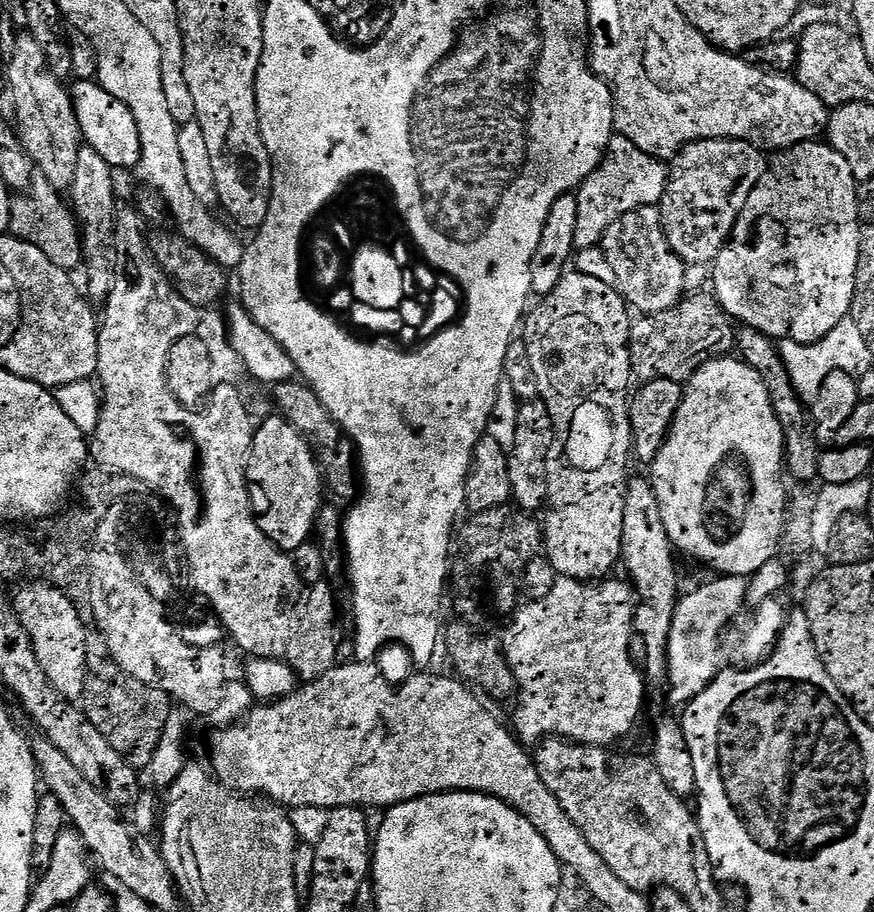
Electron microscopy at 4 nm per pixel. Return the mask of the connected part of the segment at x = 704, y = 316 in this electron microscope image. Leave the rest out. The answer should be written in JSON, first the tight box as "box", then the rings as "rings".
{"box":[630,292,729,382],"rings":[[[700,292],[697,296],[685,295],[665,312],[641,315],[633,323],[630,347],[635,379],[640,379],[640,382],[660,379],[684,382],[713,355],[712,347],[720,332],[727,330],[729,321],[715,295],[705,292]]]}

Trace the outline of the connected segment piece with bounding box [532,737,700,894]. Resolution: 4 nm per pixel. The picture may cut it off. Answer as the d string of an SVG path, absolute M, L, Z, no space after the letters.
M545 737L535 748L532 757L535 762L535 769L538 770L538 776L542 779L543 785L558 798L562 810L566 812L573 826L584 835L584 840L600 855L602 864L608 867L612 874L616 875L625 884L627 889L644 894L648 892L647 888L649 890L655 890L661 886L669 888L672 880L692 880L692 860L696 860L696 856L692 856L692 852L700 852L700 848L696 848L696 831L699 830L697 817L691 807L688 809L684 805L687 803L683 799L677 797L667 788L662 778L659 777L653 761L647 755L646 757L638 757L633 764L614 765L609 754L606 753L609 751L606 751L601 745L578 744L573 741L562 740L559 737Z

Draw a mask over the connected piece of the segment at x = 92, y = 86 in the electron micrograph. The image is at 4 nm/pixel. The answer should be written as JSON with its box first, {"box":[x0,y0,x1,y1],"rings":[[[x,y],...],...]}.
{"box":[72,81,142,169],"rings":[[[79,81],[75,86],[72,90],[73,104],[83,141],[96,150],[112,169],[133,169],[141,160],[142,146],[138,126],[128,106],[110,96],[99,83]]]}

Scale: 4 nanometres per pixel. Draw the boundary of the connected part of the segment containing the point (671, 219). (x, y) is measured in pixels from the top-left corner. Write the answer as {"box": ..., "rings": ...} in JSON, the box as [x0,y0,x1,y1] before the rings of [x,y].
{"box":[663,140,756,265],"rings":[[[695,140],[693,144],[681,148],[671,161],[664,195],[668,198],[668,208],[676,208],[676,212],[672,212],[672,216],[668,216],[667,222],[663,224],[664,236],[672,251],[684,262],[693,260],[696,264],[707,265],[729,243],[740,211],[756,185],[750,176],[750,168],[754,164],[754,156],[750,154],[754,147],[755,145],[744,140]]]}

